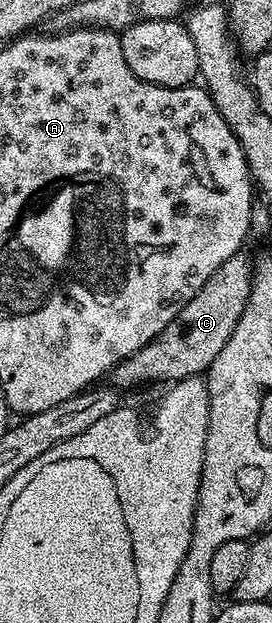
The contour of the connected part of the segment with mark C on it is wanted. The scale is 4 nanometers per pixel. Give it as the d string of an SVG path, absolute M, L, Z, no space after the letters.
M244 250L234 253L177 314L176 321L168 324L163 332L139 352L115 367L114 384L117 389L124 390L160 380L182 381L203 375L210 368L212 361L220 354L224 344L235 331L236 324L250 301L254 264L249 261L246 253Z

